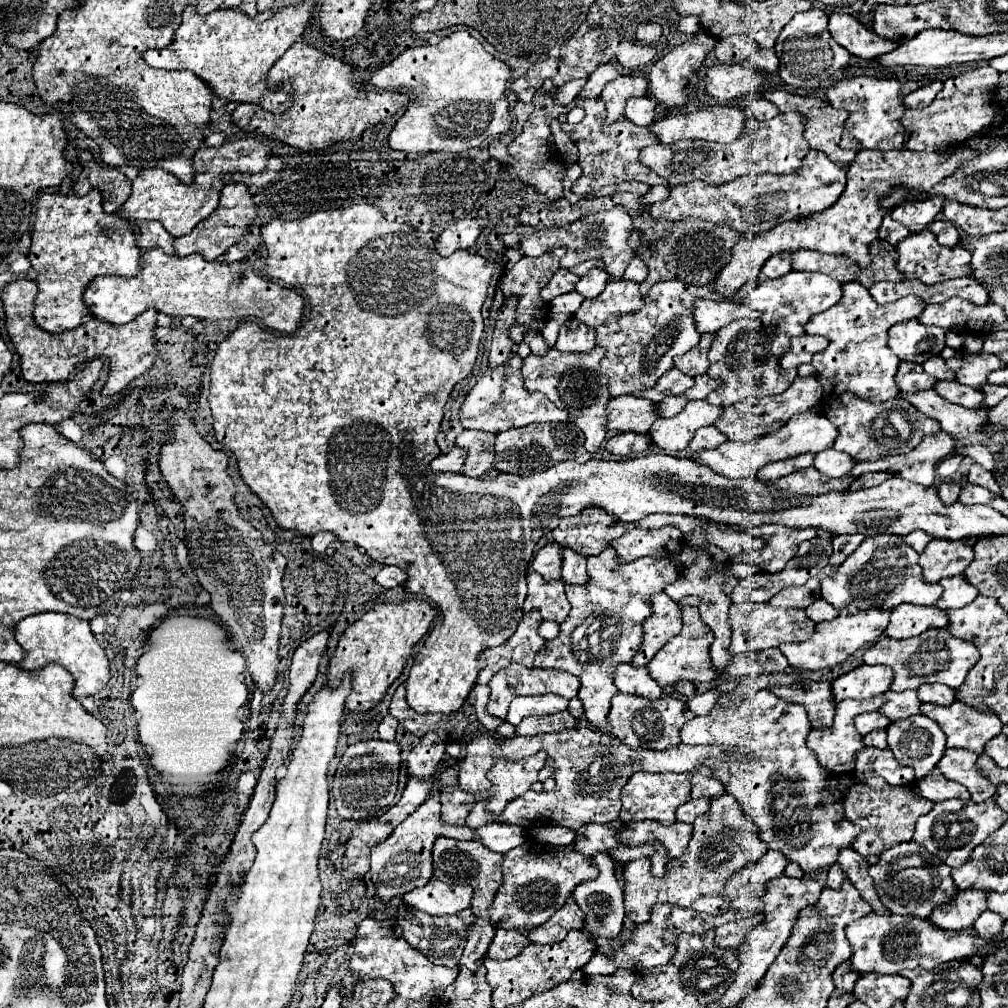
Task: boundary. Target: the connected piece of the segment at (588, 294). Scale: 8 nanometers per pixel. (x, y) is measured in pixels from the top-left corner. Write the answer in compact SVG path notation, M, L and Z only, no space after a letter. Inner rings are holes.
M590 269L578 283L576 283L576 291L586 297L586 299L594 299L596 295L602 293L604 285L606 285L608 273L604 269Z

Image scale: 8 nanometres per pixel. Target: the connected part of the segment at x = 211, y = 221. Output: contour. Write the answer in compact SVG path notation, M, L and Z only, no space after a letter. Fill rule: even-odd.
M226 183L220 195L220 203L218 209L204 221L200 221L192 233L178 237L174 241L176 247L176 255L178 257L186 257L194 251L202 253L204 259L212 261L218 259L220 255L224 255L224 251L232 245L236 245L240 241L240 237L248 231L248 227L252 225L252 221L258 217L258 205L254 205L254 195L250 193L250 187L246 183Z

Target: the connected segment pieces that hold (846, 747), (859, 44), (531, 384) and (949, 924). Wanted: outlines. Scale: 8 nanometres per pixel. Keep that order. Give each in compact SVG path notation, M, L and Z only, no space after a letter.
M878 695L868 701L856 701L846 699L836 705L836 715L834 715L834 725L828 731L810 731L807 738L807 746L816 754L819 764L828 769L830 773L852 773L854 771L854 759L856 753L864 747L862 737L854 729L854 717L860 713L872 713L878 711L884 705L884 695Z
M832 13L828 17L828 31L830 35L842 45L846 47L852 55L858 55L860 59L874 59L880 57L888 51L892 51L896 47L896 43L882 39L880 35L876 35L874 31L868 33L868 29L852 15L842 15L842 13Z
M599 346L594 347L590 353L560 353L556 349L550 349L544 357L528 355L522 365L524 387L528 391L544 393L552 403L556 403L556 407L566 409L570 413L572 421L586 435L584 447L590 453L594 453L602 447L602 441L606 439L606 433L608 433L606 431L606 403L608 403L610 395L608 395L606 377L604 377L604 389L598 389L598 365L600 365L602 357L604 357L604 349Z
M958 891L950 903L932 911L930 921L942 929L966 929L974 925L982 911L986 911L986 897L982 891Z

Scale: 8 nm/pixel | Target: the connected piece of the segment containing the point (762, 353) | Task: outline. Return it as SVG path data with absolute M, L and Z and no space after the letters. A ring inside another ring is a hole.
M790 271L780 279L764 279L750 291L748 303L760 311L758 329L742 329L742 325L722 327L714 343L710 347L710 367L708 375L714 379L722 379L726 385L736 387L742 397L764 397L764 395L780 395L790 383L796 379L796 369L782 369L780 355L788 351L790 339L798 335L806 335L804 323L834 305L834 299L842 297L840 283L826 273L798 273ZM818 299L822 299L822 307L818 307Z

